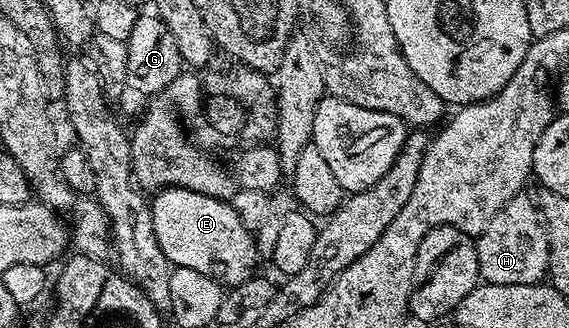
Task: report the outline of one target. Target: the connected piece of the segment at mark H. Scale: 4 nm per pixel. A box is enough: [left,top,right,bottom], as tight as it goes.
[476,193,548,285]

